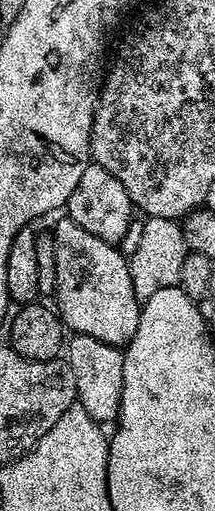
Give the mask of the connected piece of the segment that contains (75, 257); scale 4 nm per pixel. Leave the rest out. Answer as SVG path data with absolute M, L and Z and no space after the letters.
M63 220L58 232L56 231L60 241L56 248L56 311L63 325L71 333L91 336L105 344L129 344L138 329L142 310L140 299L133 289L127 257L115 245L88 234L88 230L84 230L73 220Z

